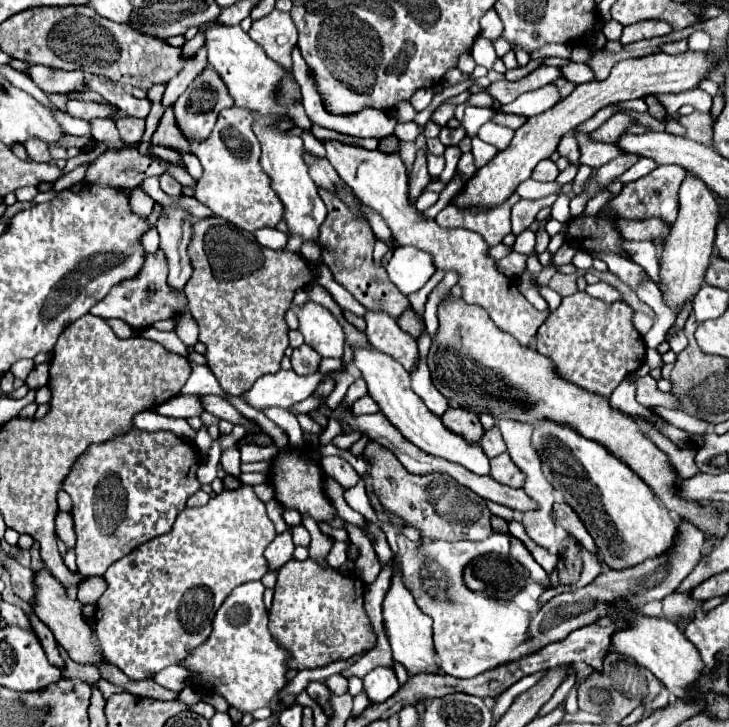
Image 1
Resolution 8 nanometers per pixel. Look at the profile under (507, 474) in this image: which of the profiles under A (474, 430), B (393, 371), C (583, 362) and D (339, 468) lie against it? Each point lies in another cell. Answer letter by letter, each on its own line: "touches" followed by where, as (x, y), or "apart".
A: apart
B: touches (489, 466)
C: apart
D: apart

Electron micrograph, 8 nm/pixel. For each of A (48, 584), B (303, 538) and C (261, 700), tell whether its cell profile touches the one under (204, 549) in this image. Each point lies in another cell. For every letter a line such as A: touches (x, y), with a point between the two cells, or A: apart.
A: touches (99, 644)
B: apart
C: touches (213, 616)

